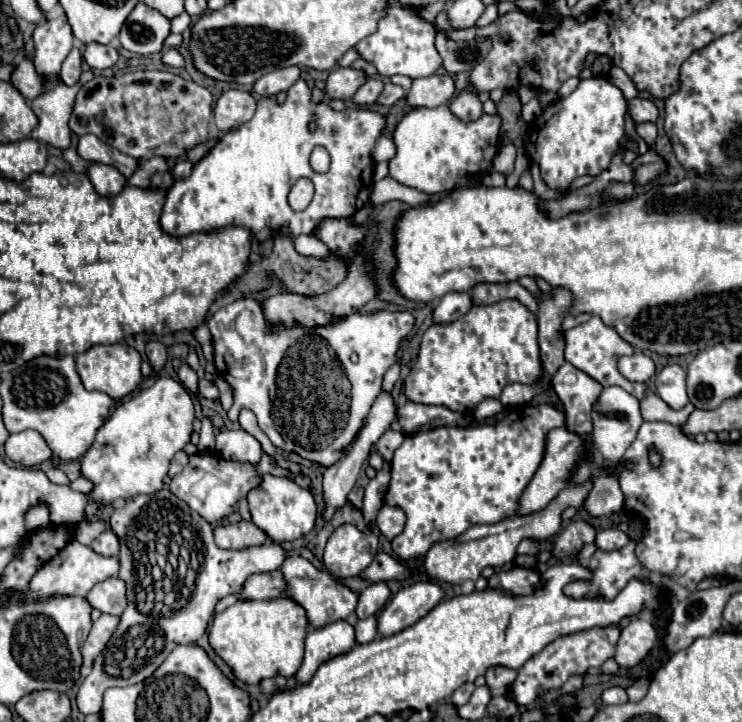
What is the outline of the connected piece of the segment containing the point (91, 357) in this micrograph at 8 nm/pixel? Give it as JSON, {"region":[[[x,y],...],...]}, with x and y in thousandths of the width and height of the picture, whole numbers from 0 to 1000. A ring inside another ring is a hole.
{"region":[[[156,475],[156,478],[129,478],[121,481],[116,489],[102,492],[102,511],[105,519],[119,542],[129,539],[143,547],[148,547],[154,555],[162,550],[173,547],[181,542],[193,526],[190,515],[191,496],[183,483],[178,483],[170,475]]]}

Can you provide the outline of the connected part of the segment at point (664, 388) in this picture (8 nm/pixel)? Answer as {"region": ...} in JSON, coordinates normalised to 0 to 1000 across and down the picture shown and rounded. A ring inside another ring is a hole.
{"region":[[[898,506],[884,519],[884,544],[903,566],[919,566],[927,558],[922,522],[925,514],[916,506]]]}

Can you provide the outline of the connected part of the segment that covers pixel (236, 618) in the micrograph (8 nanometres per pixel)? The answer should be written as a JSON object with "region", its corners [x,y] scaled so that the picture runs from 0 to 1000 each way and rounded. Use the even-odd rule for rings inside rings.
{"region":[[[375,827],[364,832],[318,832],[299,849],[288,852],[280,888],[288,904],[302,913],[315,938],[332,949],[348,949],[353,940],[372,935],[394,938],[410,907],[412,849],[394,830]]]}

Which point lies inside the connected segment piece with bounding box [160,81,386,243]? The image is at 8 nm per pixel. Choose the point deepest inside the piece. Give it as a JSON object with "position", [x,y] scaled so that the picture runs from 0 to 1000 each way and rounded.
{"position":[329,249]}

